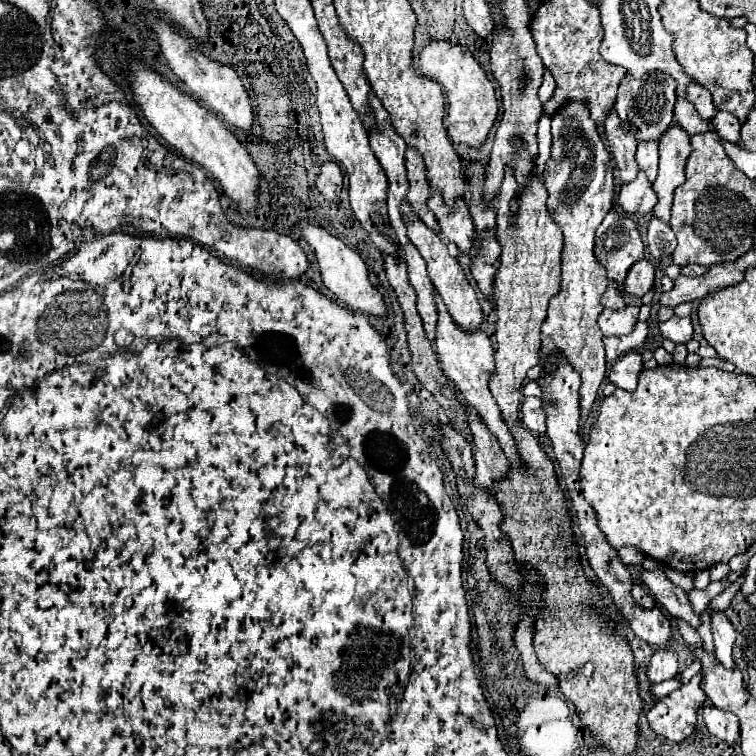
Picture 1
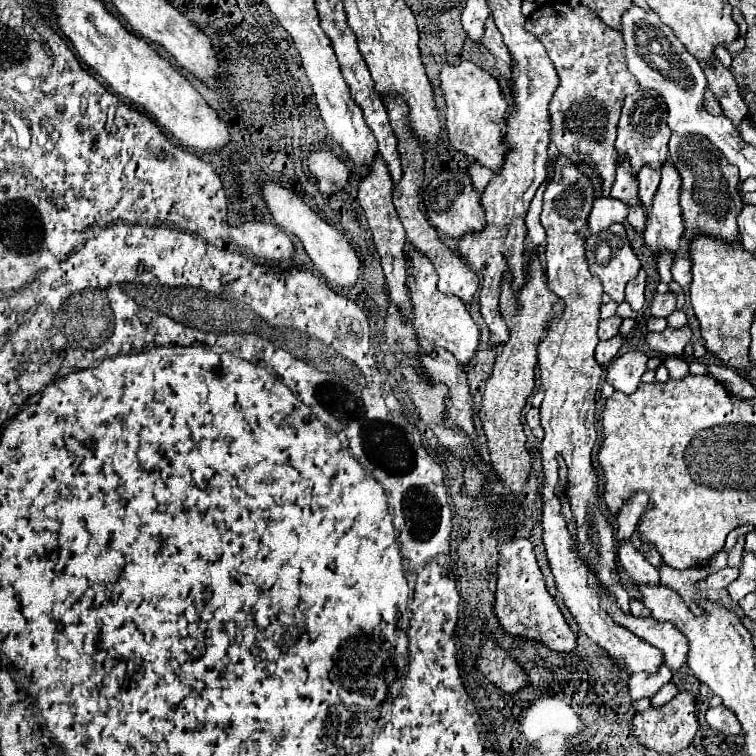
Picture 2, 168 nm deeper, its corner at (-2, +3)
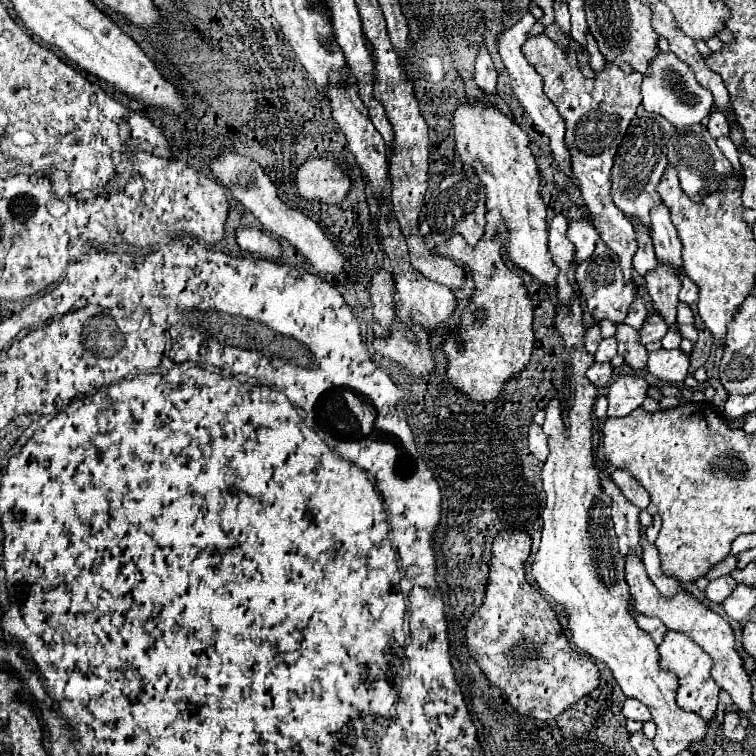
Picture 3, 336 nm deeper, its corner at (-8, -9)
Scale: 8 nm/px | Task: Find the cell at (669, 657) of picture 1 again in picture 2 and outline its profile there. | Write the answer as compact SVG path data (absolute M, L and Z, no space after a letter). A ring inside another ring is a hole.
M663 666L657 674L645 674L645 672L639 672L639 674L633 674L629 676L627 680L627 688L629 688L629 696L631 696L631 702L637 702L641 698L651 698L657 694L657 690L667 684L671 680L671 670L667 666Z

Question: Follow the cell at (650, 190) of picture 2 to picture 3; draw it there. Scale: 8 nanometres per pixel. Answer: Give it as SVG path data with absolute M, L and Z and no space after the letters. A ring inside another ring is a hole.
M665 204L651 208L651 238L659 260L681 268L681 240L677 236L677 230L669 216L669 208L665 208Z

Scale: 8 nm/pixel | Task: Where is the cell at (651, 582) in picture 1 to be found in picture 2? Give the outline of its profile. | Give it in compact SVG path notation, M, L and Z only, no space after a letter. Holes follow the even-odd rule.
M631 540L619 542L619 564L627 570L627 574L639 584L659 584L659 572L651 566L645 556L631 544Z

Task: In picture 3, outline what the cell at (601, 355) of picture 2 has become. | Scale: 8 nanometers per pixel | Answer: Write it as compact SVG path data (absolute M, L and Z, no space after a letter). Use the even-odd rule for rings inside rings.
M595 362L595 364L587 370L587 378L589 378L597 388L603 388L603 386L609 382L611 376L613 376L613 366L611 366L611 362L603 362L603 364Z

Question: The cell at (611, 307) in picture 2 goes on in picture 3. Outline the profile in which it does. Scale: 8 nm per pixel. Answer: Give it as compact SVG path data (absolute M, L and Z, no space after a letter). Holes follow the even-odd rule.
M595 322L591 328L587 328L585 332L585 348L589 350L589 354L595 354L597 346L601 342L601 328L599 328L599 322Z

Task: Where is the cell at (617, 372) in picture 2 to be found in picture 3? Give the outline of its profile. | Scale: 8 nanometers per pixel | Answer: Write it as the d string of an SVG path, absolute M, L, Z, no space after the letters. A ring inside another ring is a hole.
M635 374L619 376L609 386L607 392L607 400L609 400L607 416L627 416L629 412L633 412L643 404L647 390L649 390L649 382L645 378Z

